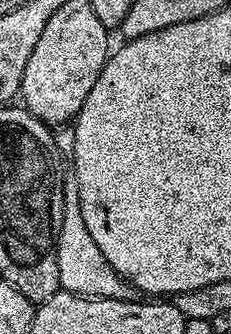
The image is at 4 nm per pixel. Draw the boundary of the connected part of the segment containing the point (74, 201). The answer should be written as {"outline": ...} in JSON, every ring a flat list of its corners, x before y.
{"outline":[[75,180,64,183,64,219,56,241,58,256,58,280,60,290,66,294,77,294,83,298,109,298,123,302,137,301,138,291,121,278,114,268,110,268,110,260,102,256,98,244,94,244,94,236,86,228,86,220,82,220,82,204,78,204,78,184]]}

